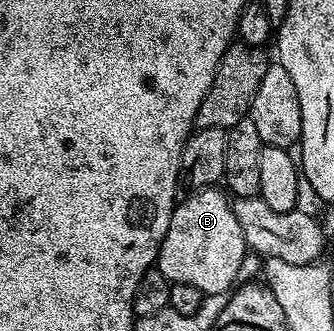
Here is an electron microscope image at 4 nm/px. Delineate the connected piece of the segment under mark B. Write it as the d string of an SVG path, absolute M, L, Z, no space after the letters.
M202 187L191 193L194 193L191 197L183 196L175 204L156 268L172 283L192 283L192 287L200 287L203 295L229 294L239 280L238 272L248 255L244 231L240 231L240 223L236 223L231 198L221 188Z

